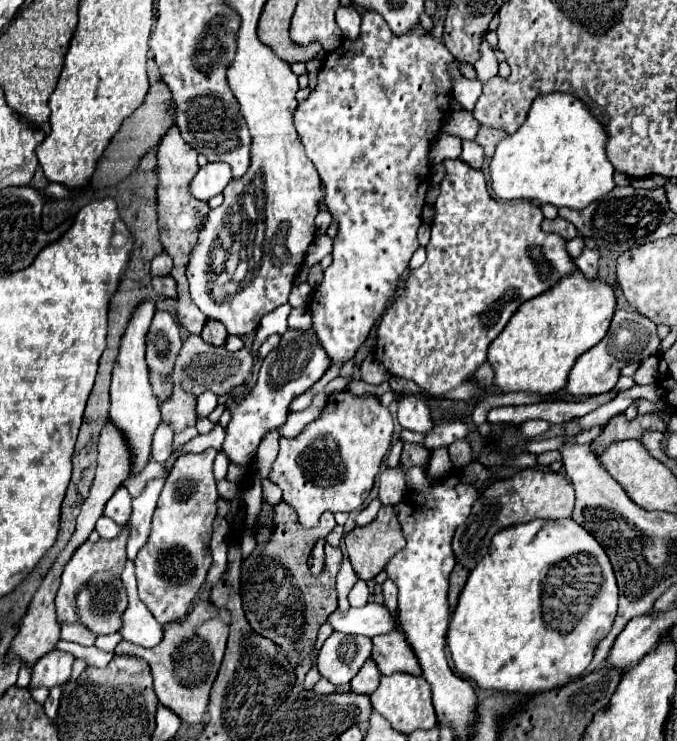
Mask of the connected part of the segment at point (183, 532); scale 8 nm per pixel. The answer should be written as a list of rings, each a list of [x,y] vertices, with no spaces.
[[[206,449],[202,453],[184,453],[176,459],[152,517],[152,535],[134,561],[138,595],[160,625],[178,621],[186,615],[212,563],[208,543],[218,499],[212,475],[216,453],[216,449]]]

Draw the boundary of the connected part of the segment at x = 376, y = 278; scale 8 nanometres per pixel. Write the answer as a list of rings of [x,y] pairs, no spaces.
[[[366,11],[362,15],[362,31],[360,37],[356,41],[348,41],[344,39],[342,45],[332,51],[324,63],[324,67],[318,73],[318,85],[316,89],[310,93],[310,97],[298,105],[296,115],[294,115],[294,123],[296,123],[296,131],[304,143],[306,155],[308,159],[314,163],[320,181],[324,185],[324,203],[328,205],[328,211],[332,213],[334,219],[338,219],[338,235],[334,237],[334,251],[332,251],[332,265],[324,271],[324,279],[322,283],[314,289],[314,295],[308,303],[308,311],[312,315],[312,331],[316,333],[322,349],[326,351],[326,355],[332,359],[332,363],[342,363],[348,361],[356,355],[356,351],[362,347],[362,343],[366,341],[370,329],[380,321],[380,317],[384,315],[384,311],[392,305],[394,297],[398,295],[398,283],[402,279],[402,275],[408,271],[408,263],[412,253],[418,249],[418,239],[416,239],[416,231],[422,223],[422,207],[424,207],[424,193],[428,189],[428,177],[430,177],[430,169],[426,165],[426,155],[430,151],[432,141],[436,139],[442,119],[448,113],[450,101],[452,101],[452,85],[450,85],[450,77],[448,77],[448,63],[452,63],[454,57],[450,55],[450,51],[444,47],[442,41],[436,41],[434,37],[430,37],[422,27],[418,27],[418,31],[412,31],[408,35],[392,35],[390,27],[384,23],[384,19],[372,11]]]

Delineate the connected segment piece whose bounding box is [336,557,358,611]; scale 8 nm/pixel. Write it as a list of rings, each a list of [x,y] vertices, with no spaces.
[[[344,557],[344,563],[342,563],[342,569],[340,569],[340,575],[336,577],[336,591],[338,591],[338,611],[348,611],[350,605],[348,605],[348,591],[352,589],[352,585],[356,583],[358,575],[356,571],[352,569],[352,563],[348,561],[348,557]]]

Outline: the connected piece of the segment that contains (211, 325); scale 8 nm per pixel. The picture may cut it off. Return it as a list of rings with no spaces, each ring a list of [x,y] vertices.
[[[208,319],[206,327],[204,327],[204,331],[202,331],[200,335],[202,335],[202,339],[208,341],[210,345],[224,345],[224,343],[226,343],[226,337],[228,337],[228,331],[226,331],[226,327],[224,327],[222,323]]]

